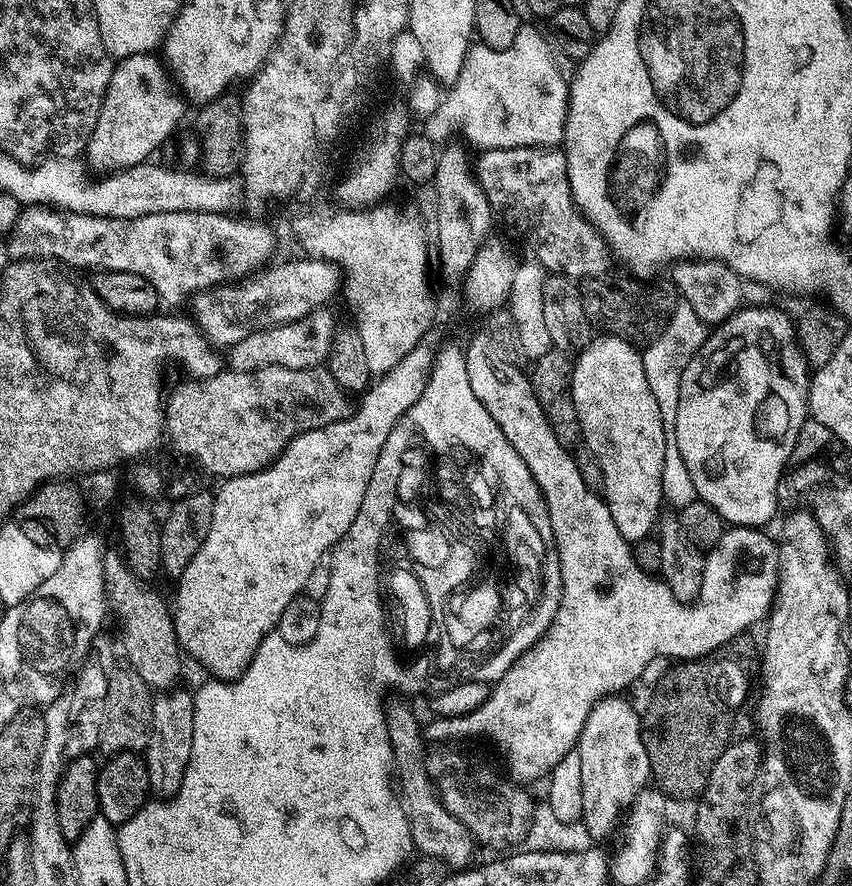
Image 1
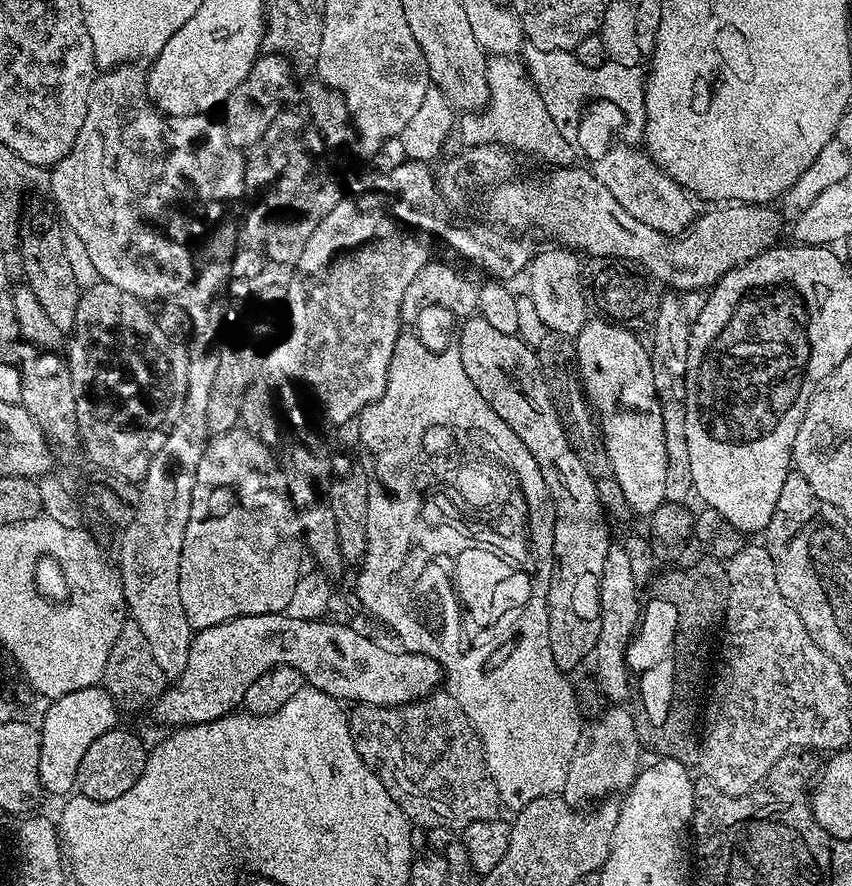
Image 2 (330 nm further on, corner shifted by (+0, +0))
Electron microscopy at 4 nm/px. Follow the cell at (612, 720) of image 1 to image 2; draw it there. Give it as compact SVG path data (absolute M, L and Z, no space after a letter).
M613 543L606 554L600 579L600 629L594 653L596 680L609 696L609 701L624 702L634 692L634 676L628 667L628 647L636 635L642 611L642 594L636 589L636 572L632 569L632 556L622 545Z

